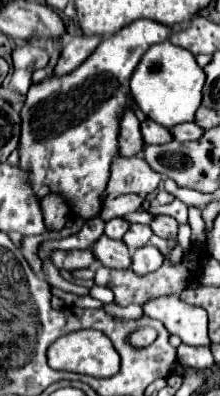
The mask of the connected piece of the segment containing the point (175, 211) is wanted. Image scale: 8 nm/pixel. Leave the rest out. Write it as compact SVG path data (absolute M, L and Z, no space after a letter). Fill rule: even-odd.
M177 198L167 205L158 205L157 200L154 199L148 211L152 214L169 215L175 218L180 224L187 223L188 220L188 206Z

